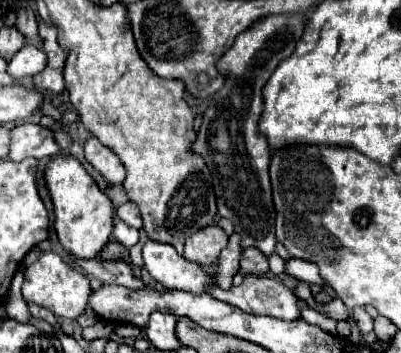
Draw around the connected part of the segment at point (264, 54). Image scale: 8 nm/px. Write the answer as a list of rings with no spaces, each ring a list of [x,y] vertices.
[[[265,17],[263,21],[257,21],[247,33],[239,35],[239,41],[219,59],[219,69],[227,73],[227,83],[225,87],[213,95],[205,117],[203,125],[197,135],[195,149],[197,153],[203,155],[207,161],[207,169],[211,171],[211,181],[217,197],[217,209],[219,215],[229,219],[235,227],[235,233],[241,237],[241,243],[245,247],[257,247],[263,255],[275,253],[275,207],[273,207],[273,195],[271,195],[271,181],[269,181],[269,163],[271,163],[271,151],[267,145],[267,139],[257,133],[257,119],[259,113],[263,111],[263,101],[261,101],[261,89],[279,65],[281,59],[285,59],[293,47],[295,41],[299,41],[305,17]]]

